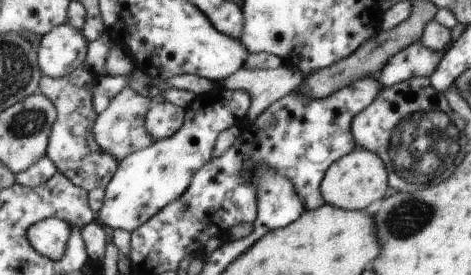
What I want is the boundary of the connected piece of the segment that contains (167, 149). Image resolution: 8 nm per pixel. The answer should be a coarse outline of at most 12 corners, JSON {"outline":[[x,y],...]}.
{"outline":[[217,85],[119,160],[98,220],[128,232],[178,200],[251,96]]}

